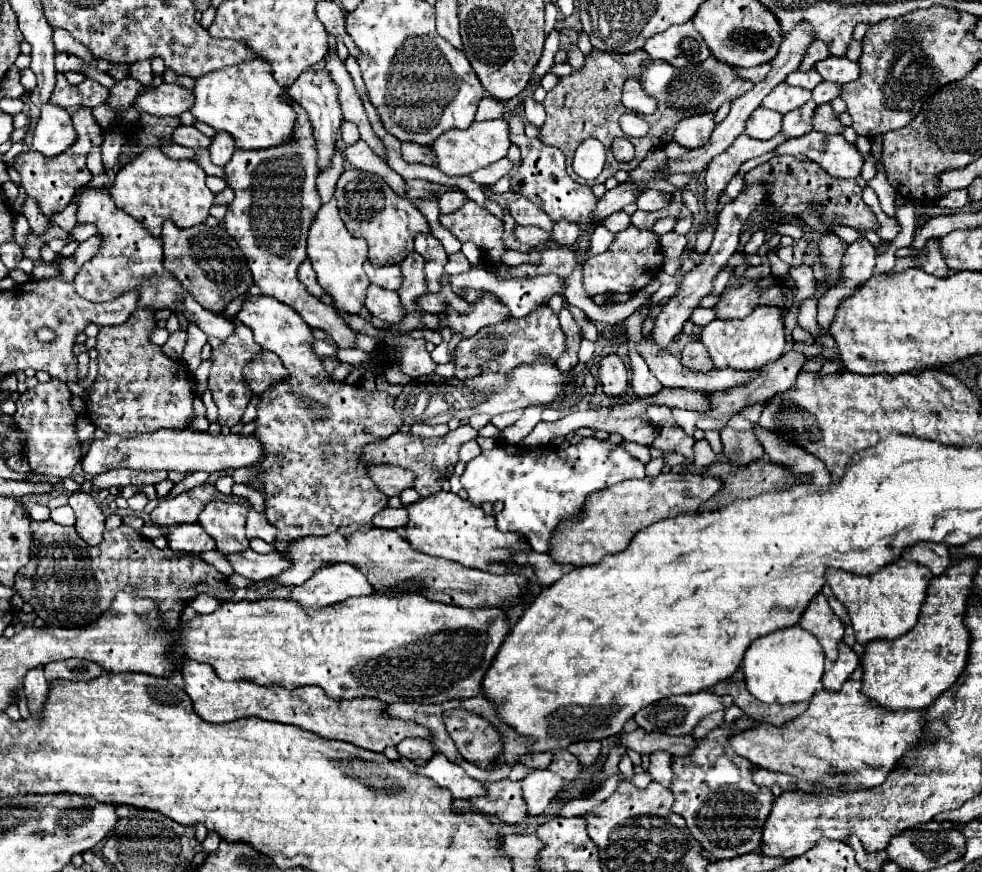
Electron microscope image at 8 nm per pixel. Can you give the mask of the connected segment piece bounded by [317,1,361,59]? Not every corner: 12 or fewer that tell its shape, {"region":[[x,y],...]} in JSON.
{"region":[[323,1],[317,17],[327,33],[341,39],[349,55],[359,59],[361,51],[347,35],[345,15],[337,3]]}

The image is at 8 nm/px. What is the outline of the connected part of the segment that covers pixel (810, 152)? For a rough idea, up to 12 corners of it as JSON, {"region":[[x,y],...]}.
{"region":[[809,131],[773,155],[805,155],[833,177],[859,177],[863,155],[843,135]]}

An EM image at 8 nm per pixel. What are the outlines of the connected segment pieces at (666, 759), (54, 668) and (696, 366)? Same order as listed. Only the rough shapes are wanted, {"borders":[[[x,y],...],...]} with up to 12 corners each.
{"borders":[[[667,751],[651,753],[649,775],[671,787],[673,757]],[[87,659],[45,665],[47,681],[89,681],[105,669]],[[701,341],[681,351],[681,363],[691,371],[710,371],[711,359]]]}

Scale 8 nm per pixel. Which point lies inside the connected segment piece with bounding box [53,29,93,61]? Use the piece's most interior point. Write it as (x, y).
(63, 41)

